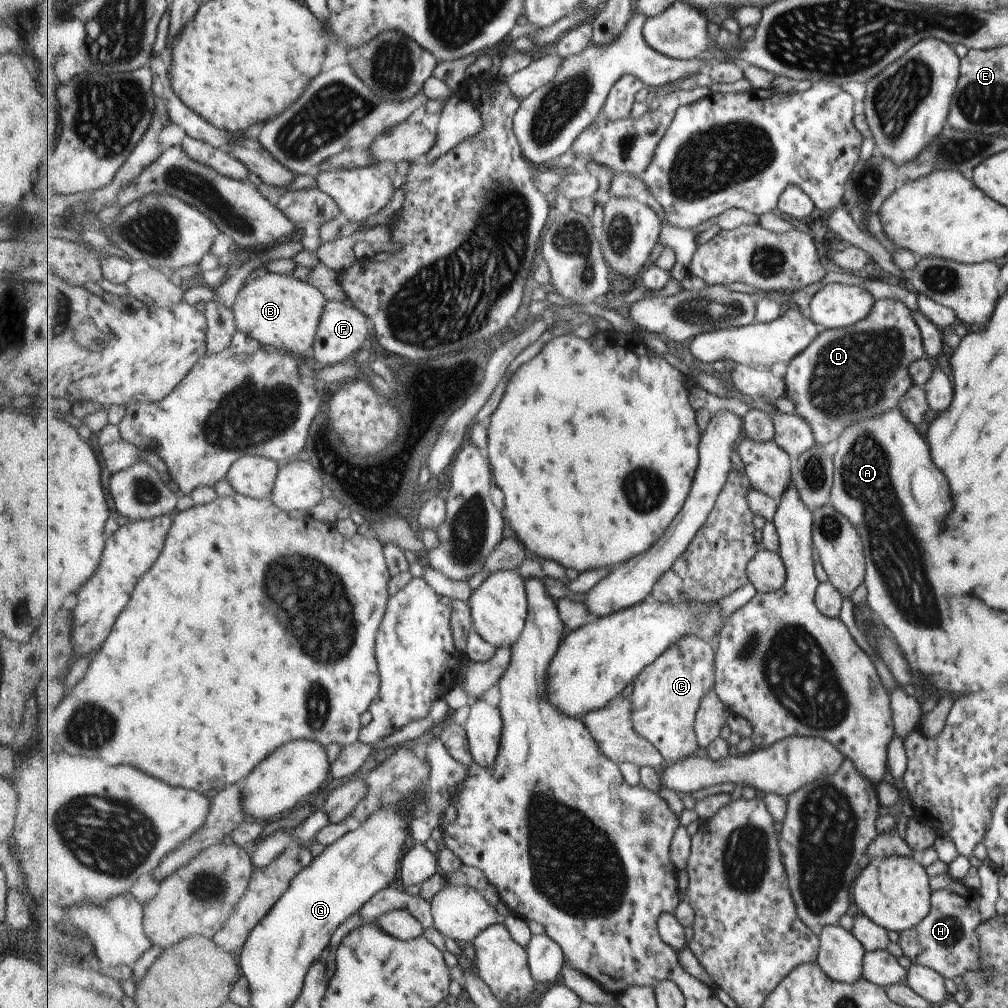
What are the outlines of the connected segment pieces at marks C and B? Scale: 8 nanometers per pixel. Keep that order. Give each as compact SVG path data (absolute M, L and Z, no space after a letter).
M685 635L676 646L657 657L633 684L634 727L659 749L666 764L702 752L696 733L696 716L705 695L715 690L716 658L713 656L715 650L707 640L697 635Z
M264 272L243 285L232 310L239 331L257 339L266 349L277 349L298 357L305 353L310 356L326 306L326 296L313 283L292 275Z

